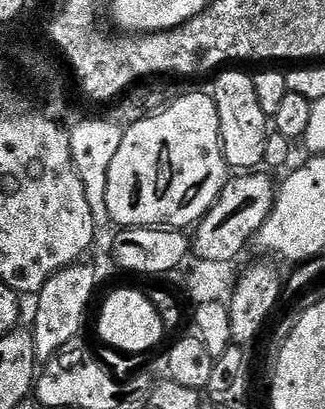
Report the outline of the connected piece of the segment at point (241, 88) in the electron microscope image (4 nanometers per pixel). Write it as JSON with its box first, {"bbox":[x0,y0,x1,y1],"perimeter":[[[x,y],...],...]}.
{"bbox":[213,67,269,171],"perimeter":[[[231,67],[223,71],[228,71],[228,73],[220,72],[218,74],[220,77],[215,81],[213,96],[217,107],[217,119],[221,127],[224,159],[232,170],[255,171],[263,165],[269,119],[265,115],[265,111],[261,111],[261,103],[257,103],[254,76],[250,72],[242,73],[239,69],[242,68]]]}

